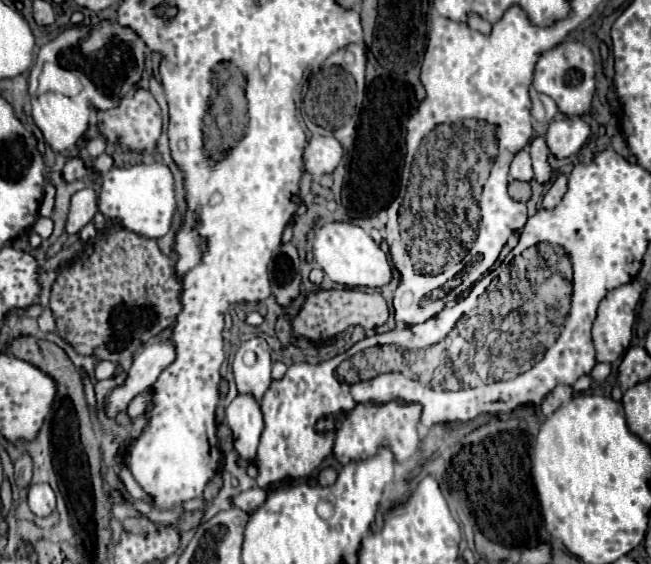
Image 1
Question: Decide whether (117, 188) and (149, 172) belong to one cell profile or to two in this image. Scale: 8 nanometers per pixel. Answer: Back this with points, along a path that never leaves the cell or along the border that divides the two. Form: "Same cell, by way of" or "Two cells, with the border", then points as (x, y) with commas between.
Same cell, by way of (124, 188)

